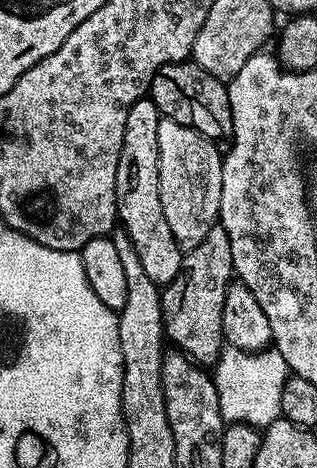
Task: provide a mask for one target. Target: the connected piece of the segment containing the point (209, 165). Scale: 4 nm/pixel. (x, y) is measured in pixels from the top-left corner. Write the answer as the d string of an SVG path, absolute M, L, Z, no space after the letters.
M161 119L158 126L158 174L160 175L160 193L162 194L162 214L166 214L166 222L170 225L170 234L174 234L174 242L178 242L181 253L194 250L206 234L215 226L220 218L222 202L222 152L213 141L192 128L182 126L173 120Z

